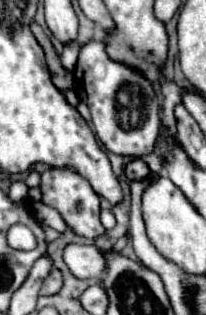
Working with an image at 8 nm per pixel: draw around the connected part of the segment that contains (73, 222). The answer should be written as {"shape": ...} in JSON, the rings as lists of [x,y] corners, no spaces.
{"shape":[[[50,168],[42,174],[42,202],[46,206],[52,206],[54,210],[60,212],[60,216],[64,218],[66,226],[84,238],[98,238],[102,236],[106,230],[100,224],[100,196],[90,188],[90,184],[78,176],[74,170],[70,168]]]}

